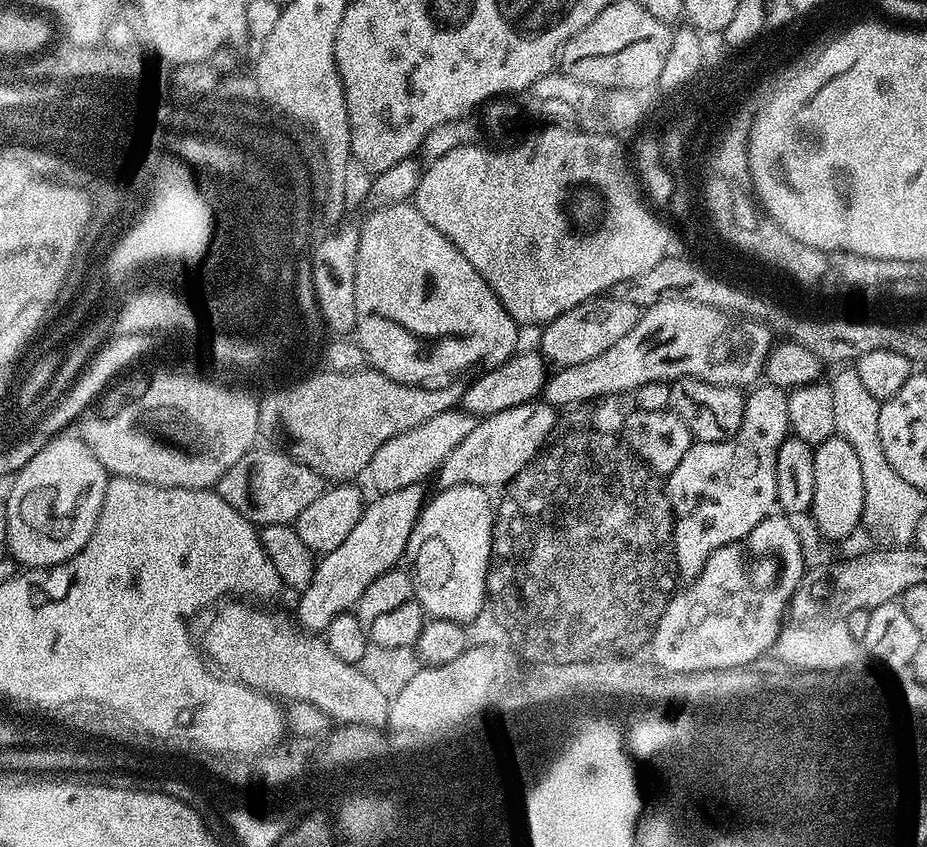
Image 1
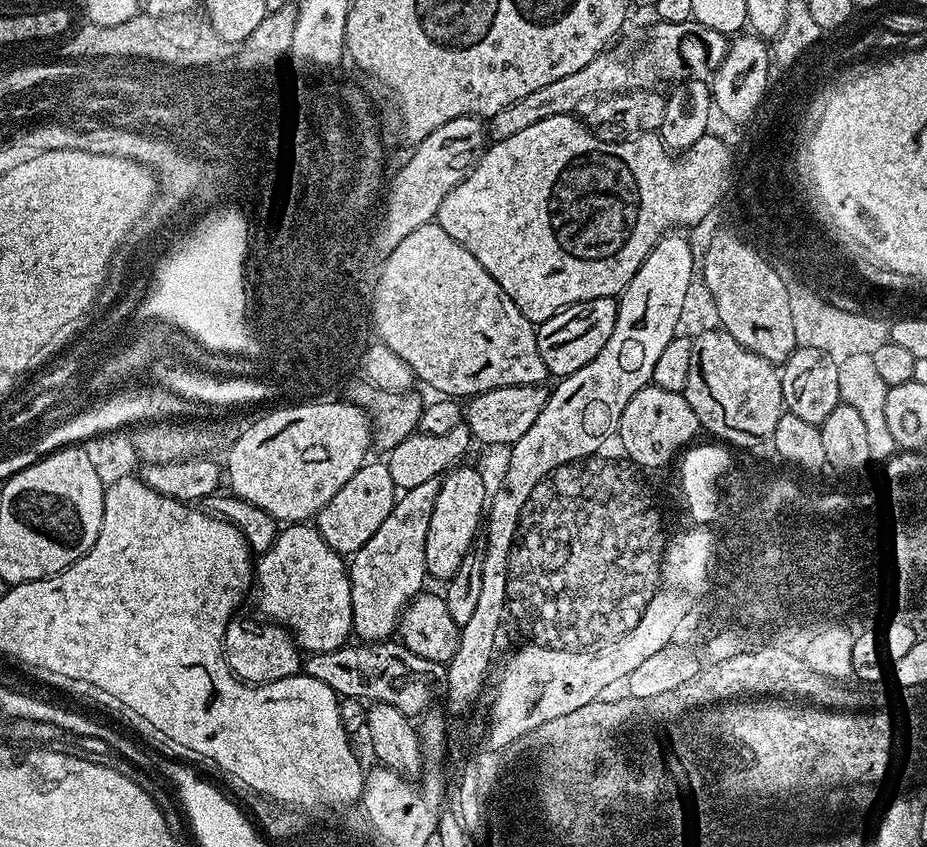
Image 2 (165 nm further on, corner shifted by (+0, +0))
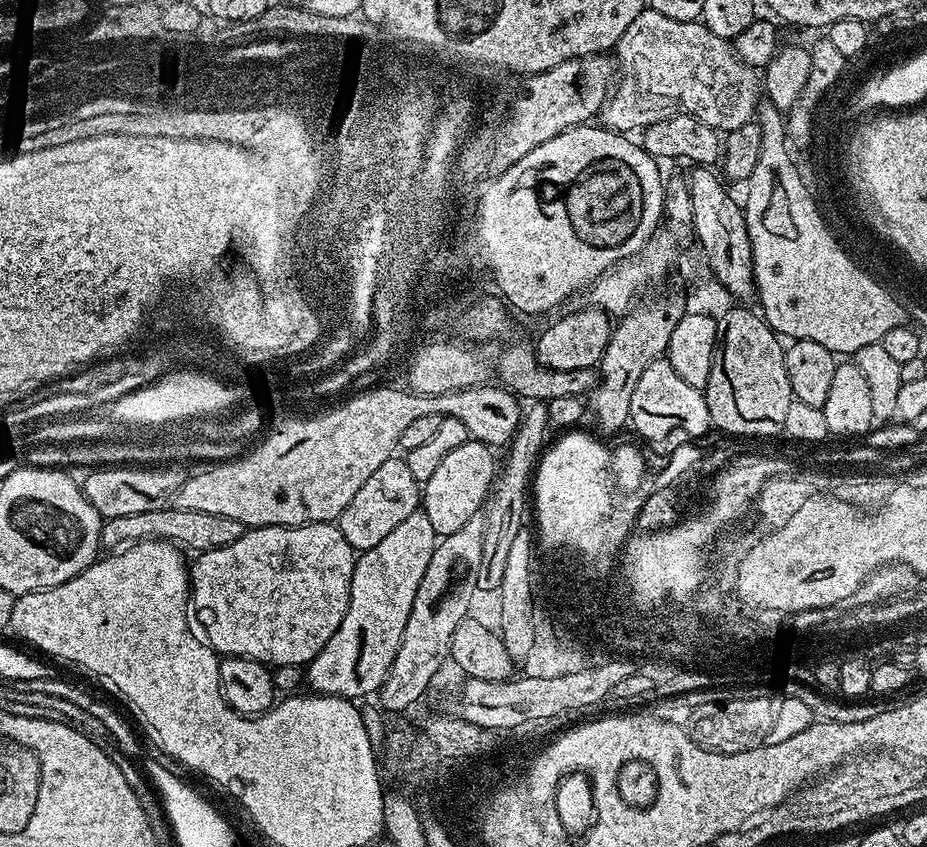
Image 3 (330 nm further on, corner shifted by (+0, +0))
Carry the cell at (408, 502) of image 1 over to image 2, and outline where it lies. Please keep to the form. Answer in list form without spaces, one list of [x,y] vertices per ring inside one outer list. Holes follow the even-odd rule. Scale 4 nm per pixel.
[[[264,618],[229,620],[224,635],[224,657],[230,670],[245,684],[269,684],[297,675],[302,668],[302,652],[292,633],[282,624]]]

